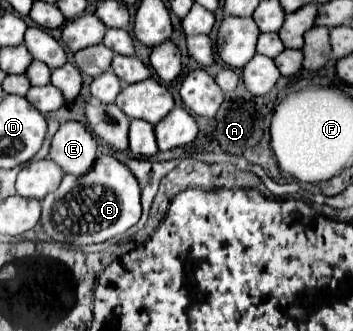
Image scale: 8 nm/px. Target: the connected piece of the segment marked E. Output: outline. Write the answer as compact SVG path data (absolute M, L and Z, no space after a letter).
M64 122L52 138L50 158L64 174L86 174L96 160L96 140L80 122Z

